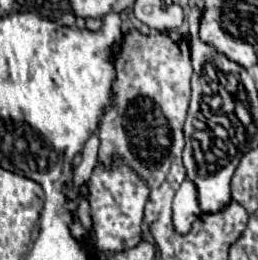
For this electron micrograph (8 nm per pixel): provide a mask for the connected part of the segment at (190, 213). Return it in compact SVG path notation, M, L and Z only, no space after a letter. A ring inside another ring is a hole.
M185 178L173 198L173 226L179 234L187 234L199 216L201 208L197 200L197 188L189 178Z

